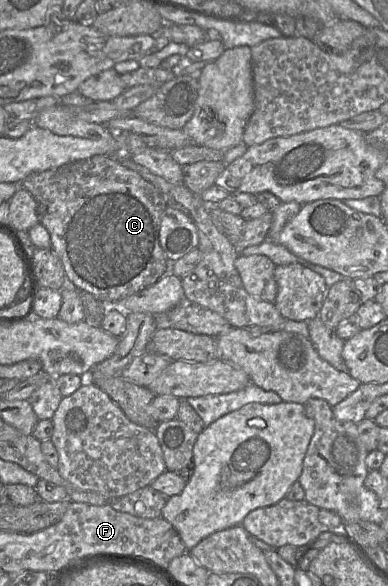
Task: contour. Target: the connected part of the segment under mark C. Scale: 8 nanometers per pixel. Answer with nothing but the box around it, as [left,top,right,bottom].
[20,155,172,306]

